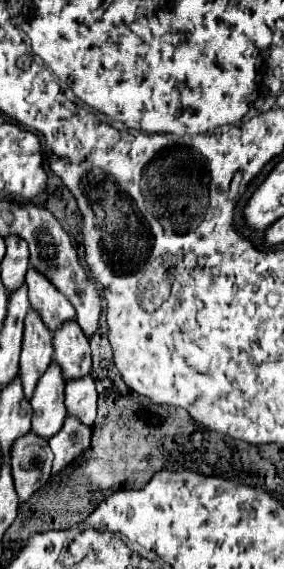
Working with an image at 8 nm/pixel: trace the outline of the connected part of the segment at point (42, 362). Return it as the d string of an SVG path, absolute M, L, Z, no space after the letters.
M31 309L25 317L21 369L19 369L19 377L21 377L21 383L23 383L23 393L27 395L27 399L31 399L39 377L51 365L51 357L53 357L51 339L53 339L53 333L43 325L39 315Z

